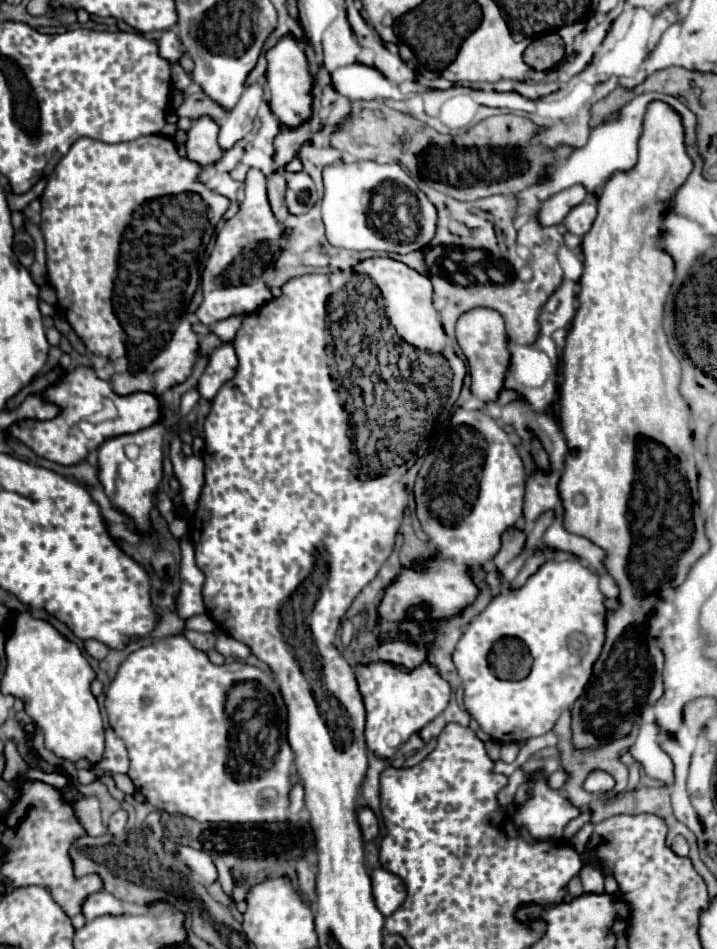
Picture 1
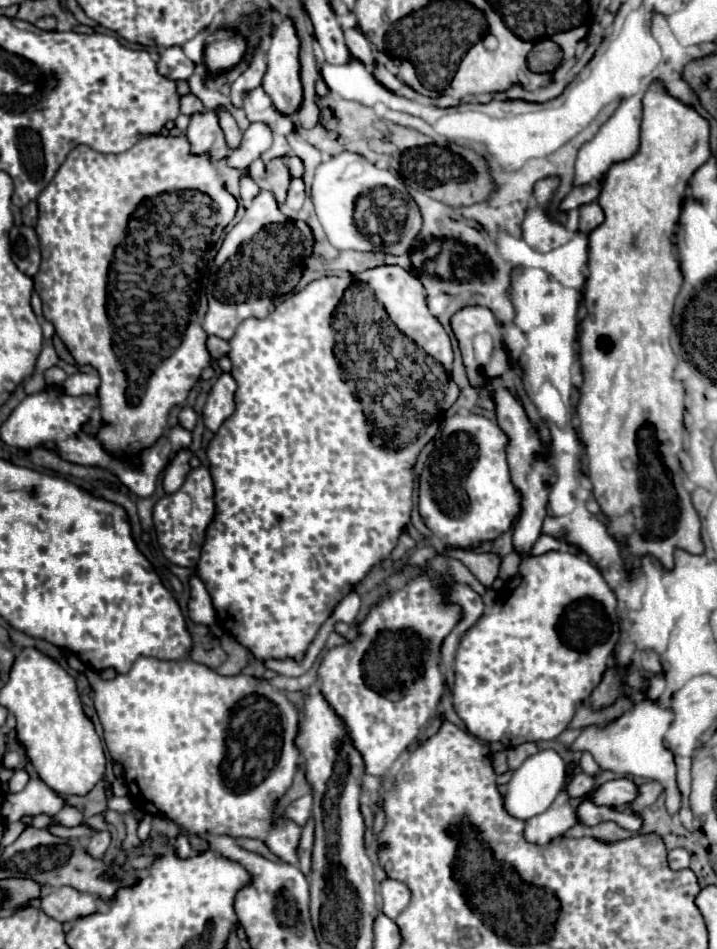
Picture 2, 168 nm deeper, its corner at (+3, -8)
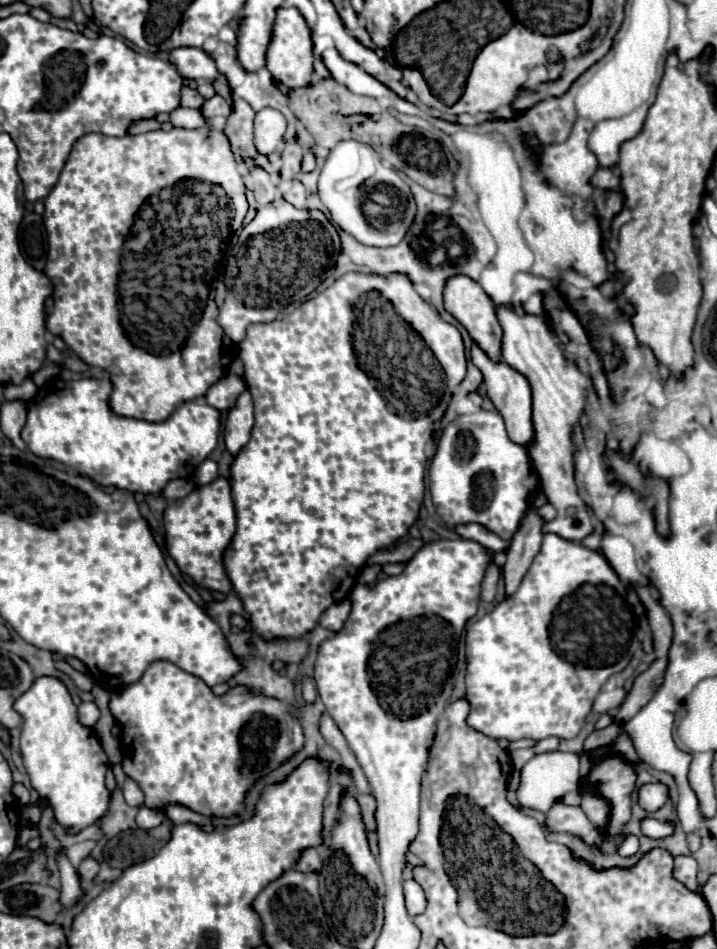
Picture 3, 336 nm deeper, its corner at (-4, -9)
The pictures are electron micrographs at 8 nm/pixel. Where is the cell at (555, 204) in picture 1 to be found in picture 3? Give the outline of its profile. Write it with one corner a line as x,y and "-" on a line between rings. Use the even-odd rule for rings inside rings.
598,168
596,176
592,176
592,186
612,190
620,186
620,176
616,168

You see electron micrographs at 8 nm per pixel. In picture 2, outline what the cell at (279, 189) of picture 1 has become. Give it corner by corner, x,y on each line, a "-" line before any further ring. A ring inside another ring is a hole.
275,157
267,163
267,173
265,173
265,183
267,187
273,191
275,199
279,205
283,205
285,201
285,193
289,187
291,175
289,175
289,165
287,165
287,157

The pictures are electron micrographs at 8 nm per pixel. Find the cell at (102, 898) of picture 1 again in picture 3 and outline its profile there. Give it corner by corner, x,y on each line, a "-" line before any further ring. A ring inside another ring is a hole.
58,858
60,866
60,878
62,878
62,888
60,888
60,904
64,904
64,910
70,908
72,904
80,902
84,896
84,890
80,886
80,876
76,868
68,862
68,858

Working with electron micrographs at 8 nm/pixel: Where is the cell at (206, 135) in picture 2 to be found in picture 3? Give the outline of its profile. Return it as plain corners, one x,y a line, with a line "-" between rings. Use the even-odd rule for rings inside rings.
214,96
214,98
210,98
210,100
206,100
204,102
204,106
200,108
200,112
202,112
202,116
206,118
206,122
210,124
216,116
224,116
224,118
228,118
230,116
230,104
222,98
222,96

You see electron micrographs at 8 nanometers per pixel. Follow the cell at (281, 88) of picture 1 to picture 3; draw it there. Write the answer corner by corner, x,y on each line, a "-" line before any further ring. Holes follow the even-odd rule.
278,8
274,28
272,28
272,42
270,42
268,54
266,54
268,72
274,76
274,80
284,84
286,88
298,90
298,88
310,86
312,72
314,72
312,62
314,62
312,38
310,38
306,20
300,16
300,12
296,8

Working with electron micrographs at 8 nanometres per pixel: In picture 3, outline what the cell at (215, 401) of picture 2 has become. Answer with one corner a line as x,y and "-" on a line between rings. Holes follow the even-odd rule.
244,390
236,398
236,404
226,414
224,442
226,442
226,448
230,454
238,454
238,450
248,442
252,426
254,426
252,398
250,398
250,392

